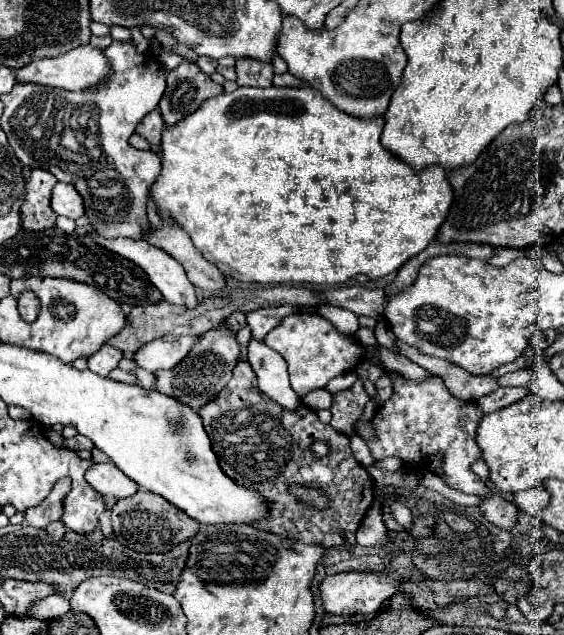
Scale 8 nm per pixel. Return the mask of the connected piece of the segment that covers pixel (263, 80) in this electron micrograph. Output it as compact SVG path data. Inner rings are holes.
M237 59L237 85L241 87L271 87L273 67L255 59Z

